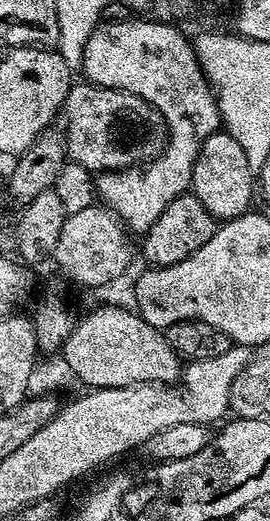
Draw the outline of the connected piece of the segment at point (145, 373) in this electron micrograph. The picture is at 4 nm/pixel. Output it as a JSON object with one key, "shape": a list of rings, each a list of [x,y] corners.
{"shape":[[[98,307],[73,324],[60,354],[71,365],[75,380],[83,379],[90,389],[133,383],[174,385],[179,382],[180,360],[172,345],[168,345],[165,334],[148,325],[141,315],[130,311],[122,307]]]}

